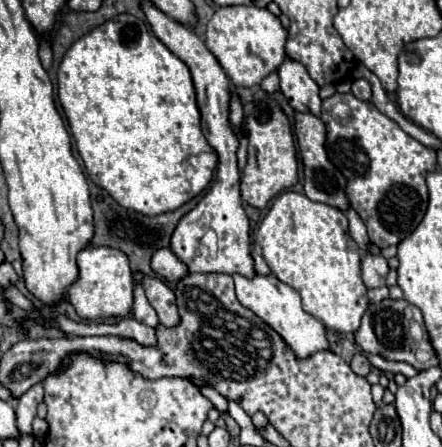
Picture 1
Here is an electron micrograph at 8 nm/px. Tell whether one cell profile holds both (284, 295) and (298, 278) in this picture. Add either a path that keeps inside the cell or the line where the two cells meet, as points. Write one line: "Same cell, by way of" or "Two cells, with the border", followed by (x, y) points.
Two cells, with the border (272, 274), (279, 281), (286, 283), (299, 293), (303, 309), (313, 315), (315, 319), (321, 321), (327, 330)

